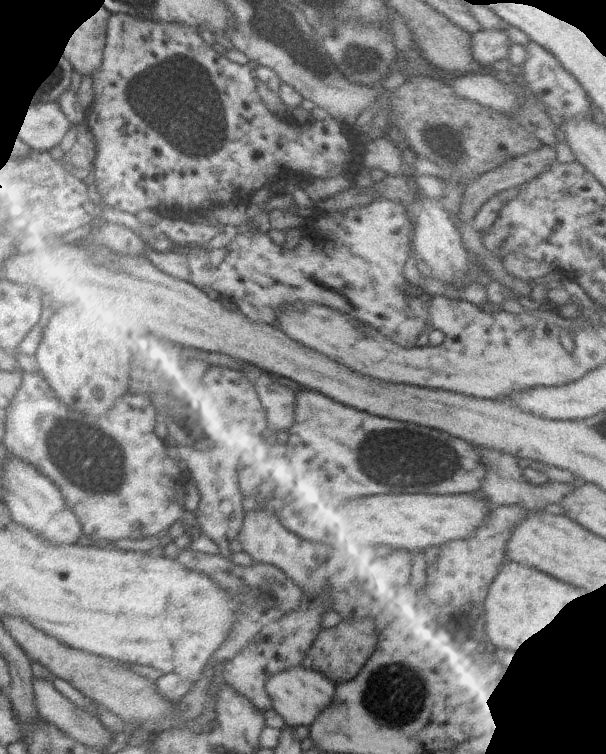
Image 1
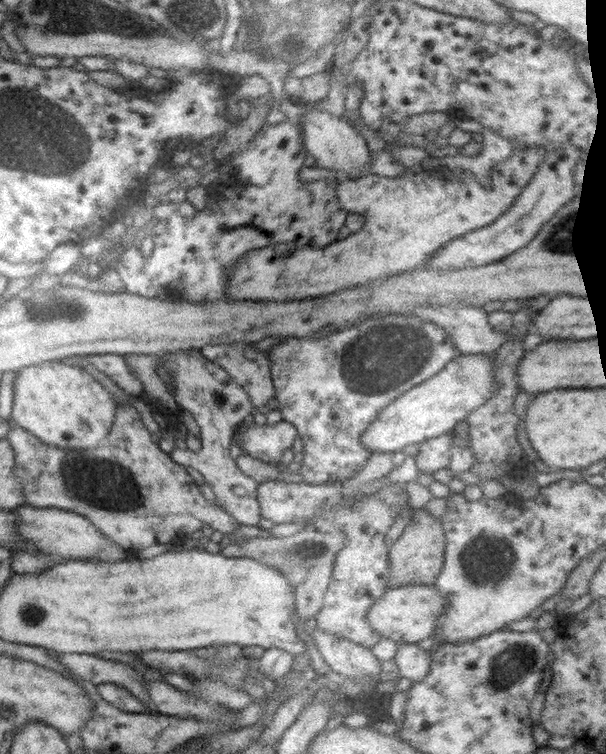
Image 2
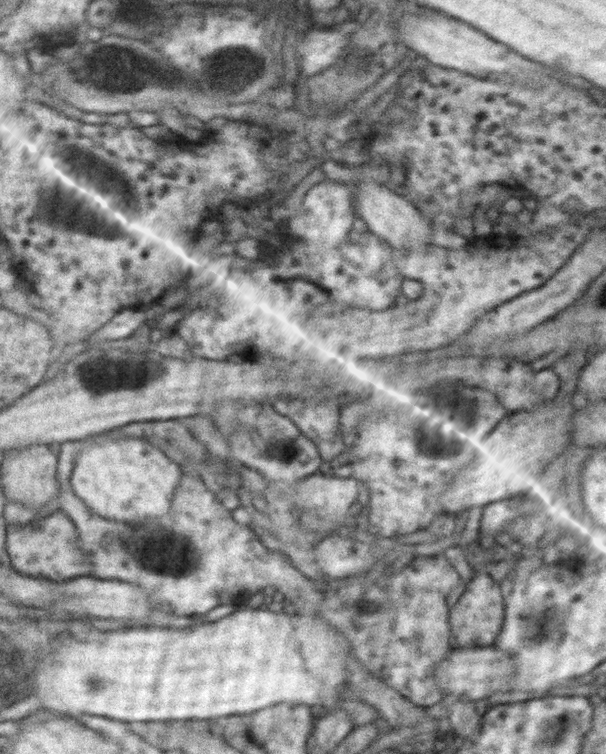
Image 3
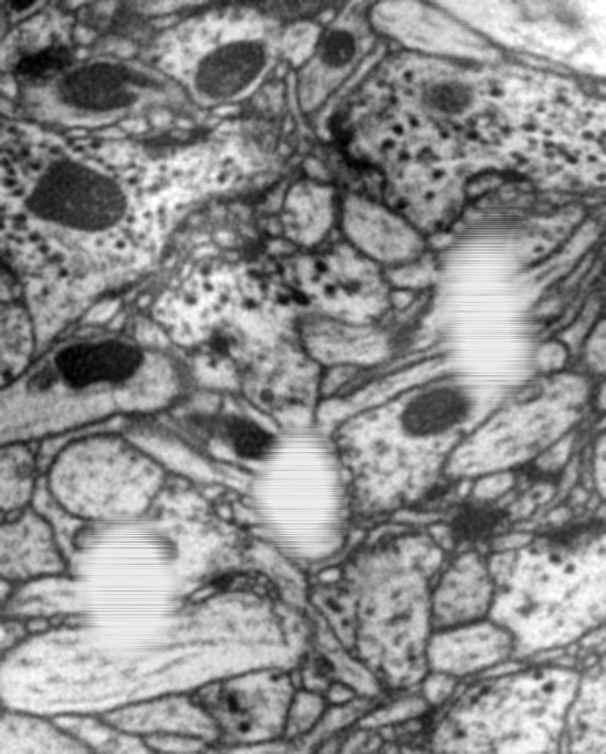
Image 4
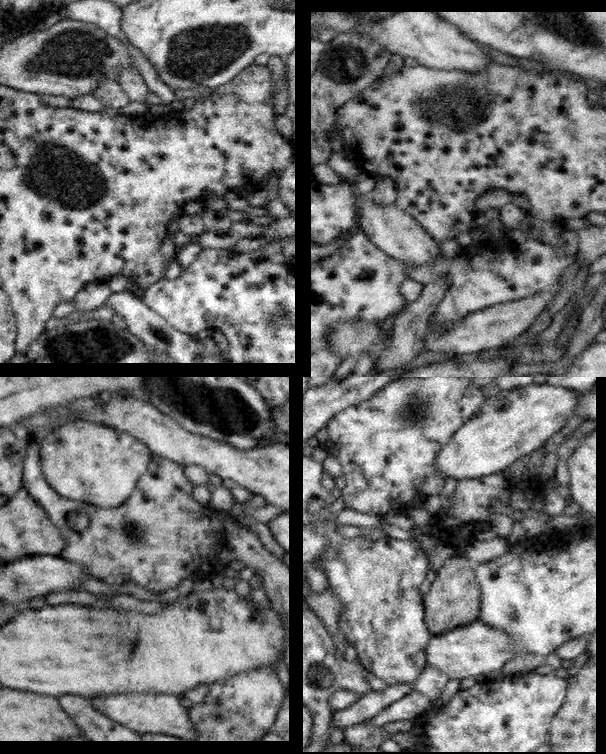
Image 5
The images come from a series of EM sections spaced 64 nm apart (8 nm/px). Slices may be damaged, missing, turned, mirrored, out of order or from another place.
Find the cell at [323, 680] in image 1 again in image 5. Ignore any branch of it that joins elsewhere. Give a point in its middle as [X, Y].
[471, 651]

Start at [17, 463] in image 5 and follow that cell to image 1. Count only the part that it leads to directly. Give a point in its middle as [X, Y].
[10, 313]

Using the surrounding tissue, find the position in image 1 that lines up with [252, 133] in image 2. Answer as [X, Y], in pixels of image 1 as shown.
[369, 205]

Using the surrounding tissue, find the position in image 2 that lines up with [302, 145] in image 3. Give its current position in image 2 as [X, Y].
[263, 87]

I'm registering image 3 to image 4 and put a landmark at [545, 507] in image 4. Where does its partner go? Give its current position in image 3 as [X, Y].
[552, 535]

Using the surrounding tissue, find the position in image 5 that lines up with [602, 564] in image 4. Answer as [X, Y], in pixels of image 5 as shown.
[582, 571]

